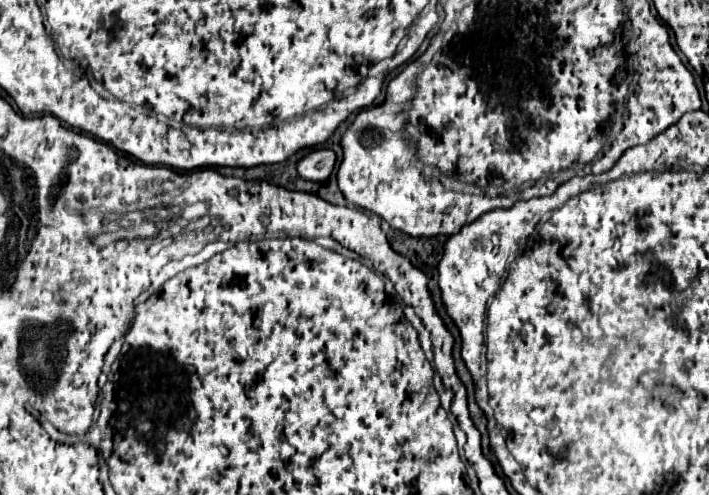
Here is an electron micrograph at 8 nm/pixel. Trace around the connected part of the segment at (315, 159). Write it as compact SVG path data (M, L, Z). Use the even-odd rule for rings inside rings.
M328 148L314 150L298 162L298 174L312 182L326 182L336 164L336 154Z

